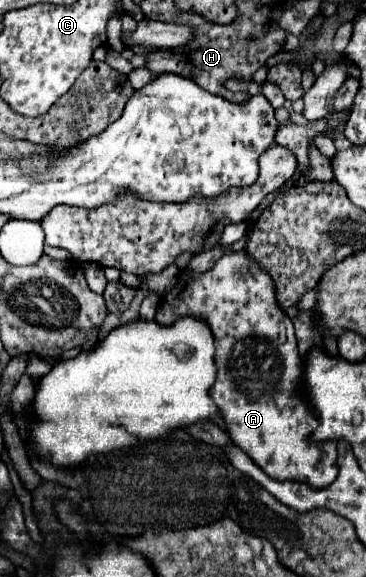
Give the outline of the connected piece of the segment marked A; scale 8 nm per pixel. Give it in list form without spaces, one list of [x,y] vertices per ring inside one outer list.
[[[244,251],[222,255],[222,259],[218,259],[218,263],[206,273],[182,271],[176,287],[162,299],[154,321],[158,325],[170,327],[180,317],[196,317],[210,325],[218,367],[216,381],[210,387],[210,397],[224,419],[224,427],[232,443],[246,451],[246,455],[250,455],[250,459],[272,479],[292,479],[310,483],[312,487],[328,487],[338,475],[336,441],[314,443],[310,439],[310,435],[318,427],[318,421],[314,419],[310,405],[306,405],[306,399],[302,399],[300,379],[304,375],[304,363],[298,355],[294,325],[274,303],[274,283],[270,275],[266,275],[254,261],[250,261]]]

